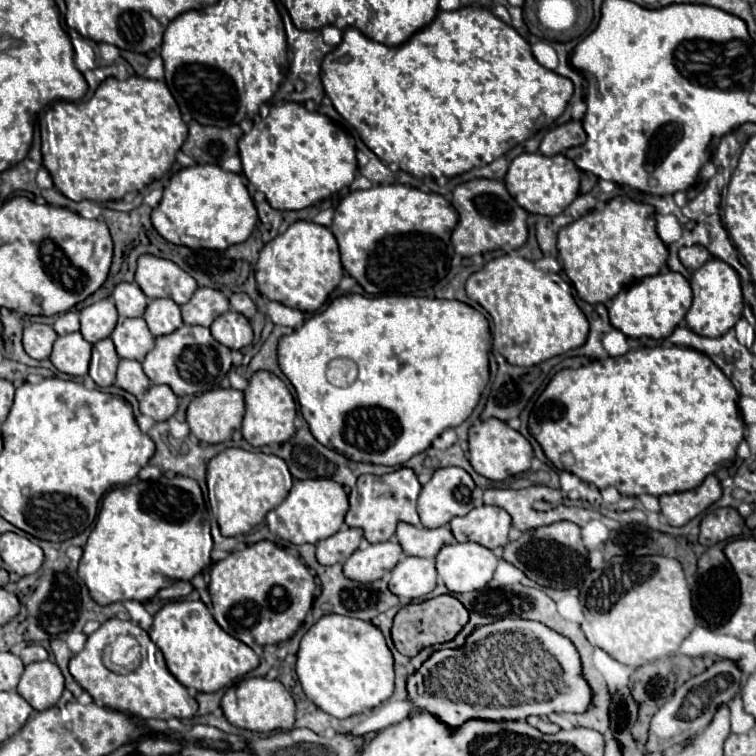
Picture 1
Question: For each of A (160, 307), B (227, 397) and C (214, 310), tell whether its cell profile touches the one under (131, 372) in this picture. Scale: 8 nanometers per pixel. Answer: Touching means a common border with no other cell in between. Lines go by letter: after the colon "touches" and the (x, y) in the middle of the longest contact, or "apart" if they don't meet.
A: apart
B: apart
C: apart

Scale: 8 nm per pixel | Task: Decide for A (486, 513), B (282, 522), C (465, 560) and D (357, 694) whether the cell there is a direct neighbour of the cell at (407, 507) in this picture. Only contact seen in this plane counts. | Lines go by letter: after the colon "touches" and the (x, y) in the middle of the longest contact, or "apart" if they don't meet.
A: apart
B: touches (348, 501)
C: apart
D: apart

